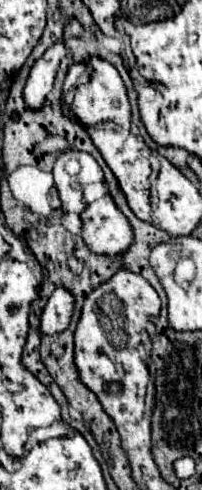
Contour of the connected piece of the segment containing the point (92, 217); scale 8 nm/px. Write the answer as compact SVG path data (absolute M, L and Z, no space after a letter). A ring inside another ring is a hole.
M101 197L81 213L83 241L92 252L114 256L133 243L133 229L113 199Z

